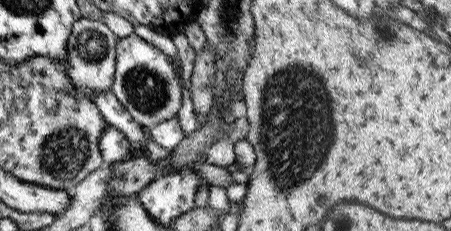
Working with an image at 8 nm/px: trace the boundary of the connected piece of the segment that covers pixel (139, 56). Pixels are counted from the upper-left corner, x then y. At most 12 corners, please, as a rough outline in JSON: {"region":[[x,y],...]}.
{"region":[[134,33],[117,41],[110,91],[147,130],[181,106],[162,52]]}

